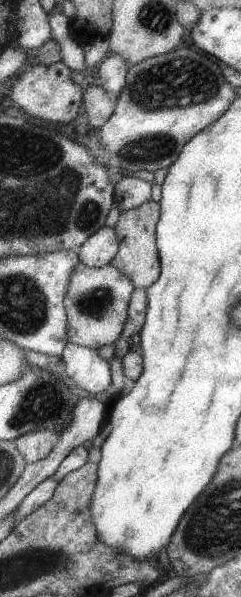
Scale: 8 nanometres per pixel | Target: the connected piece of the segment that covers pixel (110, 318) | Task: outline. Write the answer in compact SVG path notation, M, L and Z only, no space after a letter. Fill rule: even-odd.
M79 261L76 269L72 271L64 297L64 308L68 316L68 342L89 349L113 344L127 319L128 303L133 290L131 281L121 275L116 267L105 265L90 268Z

